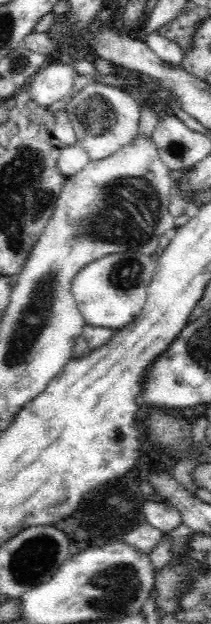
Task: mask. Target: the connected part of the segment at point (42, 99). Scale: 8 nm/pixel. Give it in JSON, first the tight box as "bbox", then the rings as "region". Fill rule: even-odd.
{"bbox":[30,61,76,106],"region":[[[50,61],[30,79],[30,95],[41,106],[50,106],[71,92],[76,76],[74,66]]]}

